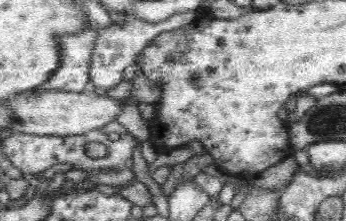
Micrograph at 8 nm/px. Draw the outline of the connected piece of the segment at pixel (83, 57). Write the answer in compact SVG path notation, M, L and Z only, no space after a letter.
M90 25L88 31L79 36L62 38L60 49L64 52L59 73L55 73L55 77L50 77L37 90L59 89L77 93L87 90L90 81L90 54L98 33L96 28L97 25Z

